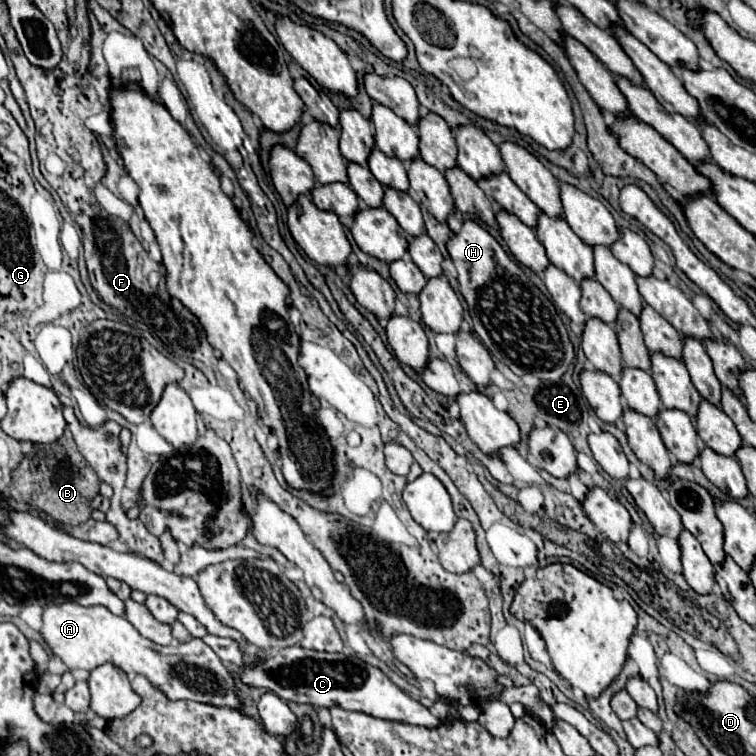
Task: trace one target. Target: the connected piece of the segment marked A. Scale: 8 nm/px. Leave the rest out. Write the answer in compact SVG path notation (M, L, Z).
M79 603L45 605L41 635L51 651L69 667L93 671L103 663L113 663L125 673L141 673L155 687L159 687L169 699L193 699L199 703L231 705L241 709L235 697L235 681L217 657L217 653L205 645L201 639L191 639L187 643L175 643L169 647L157 645L143 637L127 619L113 615L103 605L85 607Z

